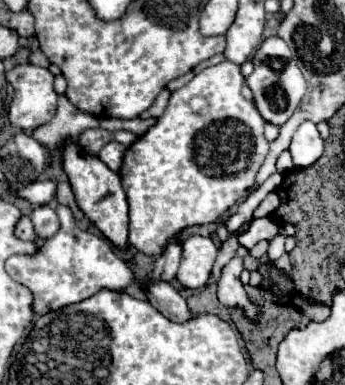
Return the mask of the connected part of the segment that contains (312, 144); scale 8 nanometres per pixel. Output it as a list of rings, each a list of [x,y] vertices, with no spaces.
[[[303,121],[299,125],[299,129],[295,131],[295,135],[291,139],[289,151],[293,155],[295,167],[299,167],[299,169],[313,165],[323,155],[323,139],[321,139],[315,123]]]

